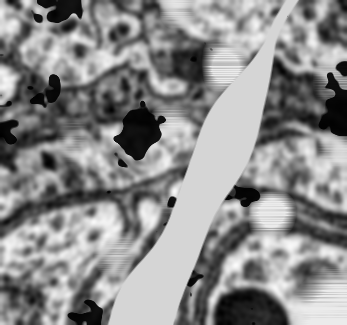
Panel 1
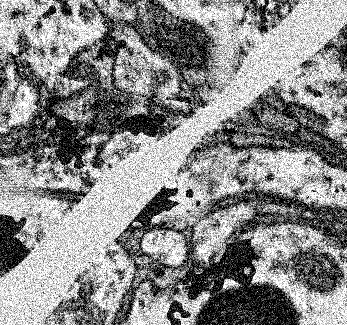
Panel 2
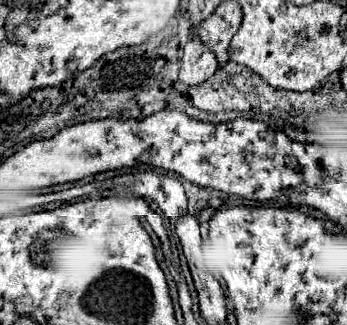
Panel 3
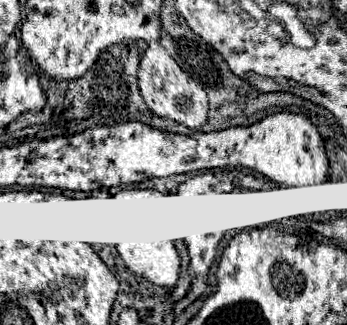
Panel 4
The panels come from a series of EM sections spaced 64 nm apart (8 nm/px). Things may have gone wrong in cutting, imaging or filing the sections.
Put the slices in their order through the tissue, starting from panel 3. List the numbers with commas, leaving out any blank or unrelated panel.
3, 1, 2, 4

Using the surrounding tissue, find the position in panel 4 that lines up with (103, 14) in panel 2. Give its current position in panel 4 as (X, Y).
(131, 11)

